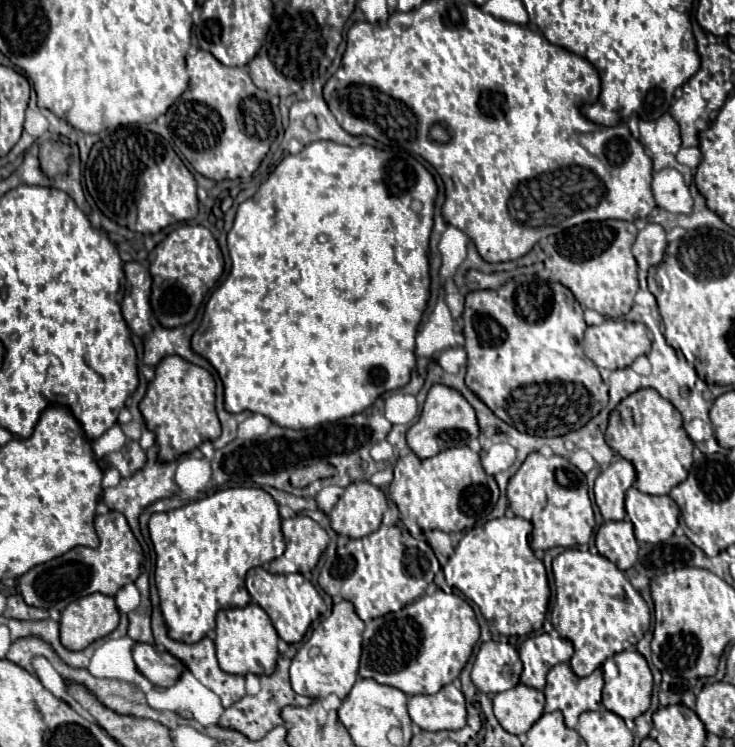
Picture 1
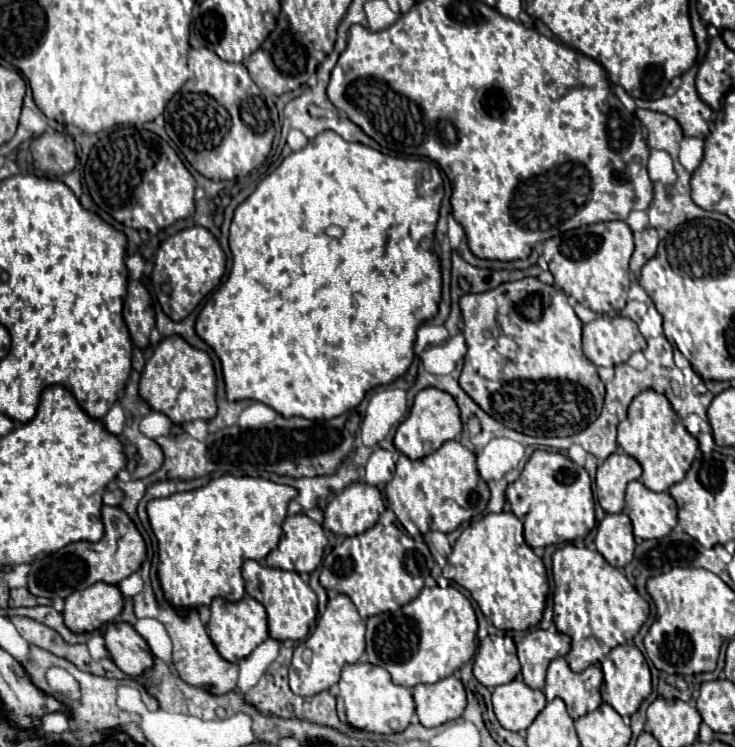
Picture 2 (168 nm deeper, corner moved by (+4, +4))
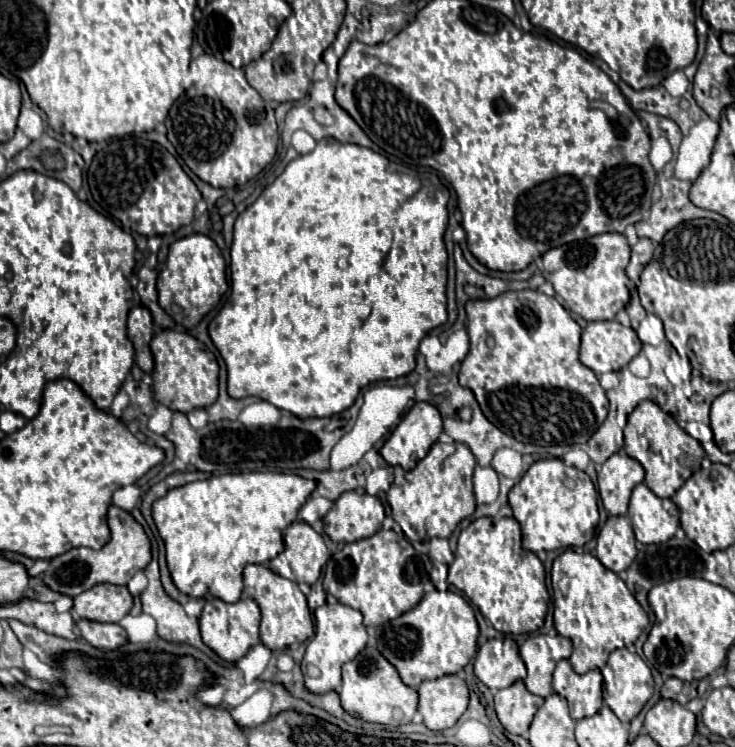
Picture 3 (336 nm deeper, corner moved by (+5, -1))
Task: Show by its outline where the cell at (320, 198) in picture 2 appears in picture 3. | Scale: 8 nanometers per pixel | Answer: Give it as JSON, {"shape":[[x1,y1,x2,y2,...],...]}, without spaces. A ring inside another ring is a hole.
{"shape":[[323,138,321,142,317,142,317,148,313,152,291,160,283,174,277,176,275,182,269,184,263,194,245,212,239,214,235,222,231,246,231,296,227,298,225,308,221,308,217,318,209,324,211,340,227,364,229,396,257,396,271,402,279,410,291,412,299,418,321,418,351,408,361,388,373,382,395,380,409,374,415,368,415,356,423,336,447,322,447,250,443,242,449,222,447,202,449,190,445,188,443,200,443,184,433,172,413,172,389,162,385,156,373,152,371,148,363,148,357,144,343,144,333,138]]}

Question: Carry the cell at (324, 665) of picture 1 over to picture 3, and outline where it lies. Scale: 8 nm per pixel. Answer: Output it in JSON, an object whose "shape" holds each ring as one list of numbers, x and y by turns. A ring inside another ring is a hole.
{"shape":[[327,600,323,606,315,610,315,636,307,644,305,658,303,658,303,676,305,686,315,694,325,694,335,690,341,684,341,666,353,660,367,644,367,630,363,626,361,612,343,606,337,600]]}

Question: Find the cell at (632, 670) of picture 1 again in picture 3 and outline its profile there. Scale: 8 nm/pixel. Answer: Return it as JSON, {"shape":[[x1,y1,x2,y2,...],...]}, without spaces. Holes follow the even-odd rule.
{"shape":[[621,648,609,656,601,673,604,703,617,714,617,718,621,722,625,722,625,724,631,722,653,694,653,676,651,676,649,666,637,654,631,654,627,648]]}

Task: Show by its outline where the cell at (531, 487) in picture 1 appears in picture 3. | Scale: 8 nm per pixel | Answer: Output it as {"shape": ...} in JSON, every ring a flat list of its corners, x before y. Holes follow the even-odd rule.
{"shape":[[559,458,533,462,511,488,509,504,523,530,523,548,531,552,583,546,595,536,599,522,597,490,591,478,577,468,565,466]]}

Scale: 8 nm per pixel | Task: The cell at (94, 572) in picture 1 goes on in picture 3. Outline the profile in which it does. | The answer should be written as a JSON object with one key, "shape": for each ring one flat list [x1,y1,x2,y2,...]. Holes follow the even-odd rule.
{"shape":[[109,508,109,528,111,540,101,550,91,548,71,548,69,552,51,560,49,570,45,572,45,584,61,594,77,596,95,584,127,584,137,570,143,570,151,560,151,542,143,530,143,526,123,508]]}

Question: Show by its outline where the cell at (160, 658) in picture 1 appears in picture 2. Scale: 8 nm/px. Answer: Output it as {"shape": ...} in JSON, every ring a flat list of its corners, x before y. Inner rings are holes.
{"shape":[[112,621,104,627,104,639,106,639,106,647,108,647,108,653,112,657,112,661,130,677,140,677,144,675,146,669,152,669,154,667,154,655,148,647,148,643,134,631,132,625,128,623,118,623,118,621]]}

